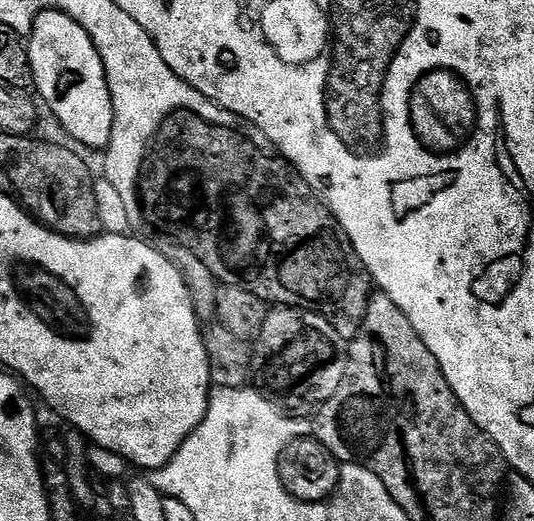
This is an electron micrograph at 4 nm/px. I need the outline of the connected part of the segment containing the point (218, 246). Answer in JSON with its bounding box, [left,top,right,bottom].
[138,110,372,340]

